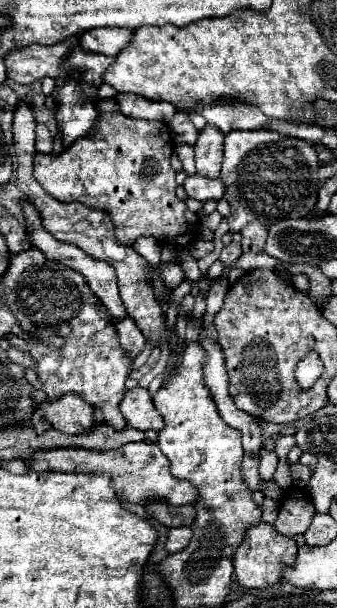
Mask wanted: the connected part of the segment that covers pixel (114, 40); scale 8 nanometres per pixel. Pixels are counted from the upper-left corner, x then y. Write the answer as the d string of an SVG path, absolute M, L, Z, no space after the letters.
M100 27L82 33L82 49L102 55L118 55L132 39L134 29L120 29L120 27Z

